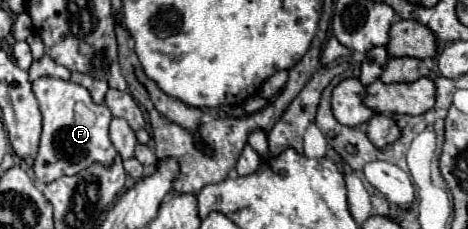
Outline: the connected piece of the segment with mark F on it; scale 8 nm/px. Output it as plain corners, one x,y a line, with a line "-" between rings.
42,78
32,82
32,90
38,98
42,112
42,136
38,142
38,154
32,164
34,184
46,186
58,176
74,176
88,168
90,164
110,166
116,158
116,150
108,136
108,126
112,120
106,104
94,104
90,92
74,82
64,82
58,78

